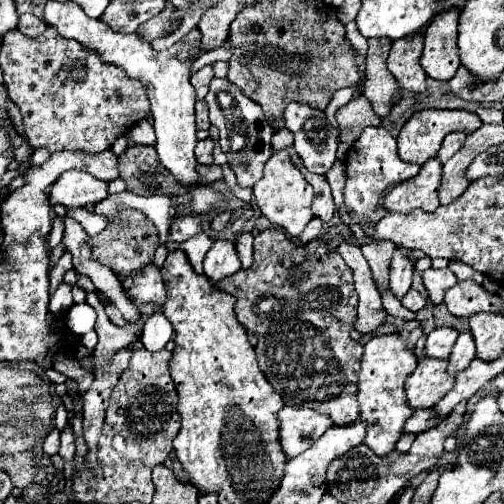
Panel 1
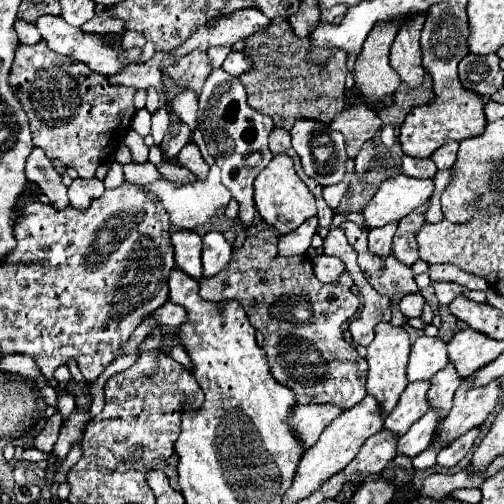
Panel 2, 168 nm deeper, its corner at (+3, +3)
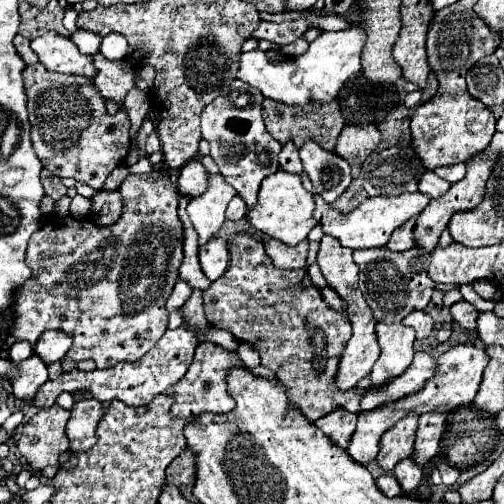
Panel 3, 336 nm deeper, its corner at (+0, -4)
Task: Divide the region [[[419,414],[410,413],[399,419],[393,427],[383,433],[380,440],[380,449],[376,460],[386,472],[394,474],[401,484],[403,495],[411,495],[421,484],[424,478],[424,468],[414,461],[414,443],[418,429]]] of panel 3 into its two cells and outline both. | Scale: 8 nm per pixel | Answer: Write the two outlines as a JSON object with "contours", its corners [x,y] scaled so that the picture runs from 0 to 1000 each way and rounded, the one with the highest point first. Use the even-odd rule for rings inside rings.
{"contours":[[[[808,821],[756,865],[746,913],[762,935],[776,938],[788,917],[821,897],[829,831],[831,821]]],[[[817,899],[788,917],[776,938],[796,960],[800,982],[815,982],[839,954],[843,935],[821,915],[821,901]]]]}

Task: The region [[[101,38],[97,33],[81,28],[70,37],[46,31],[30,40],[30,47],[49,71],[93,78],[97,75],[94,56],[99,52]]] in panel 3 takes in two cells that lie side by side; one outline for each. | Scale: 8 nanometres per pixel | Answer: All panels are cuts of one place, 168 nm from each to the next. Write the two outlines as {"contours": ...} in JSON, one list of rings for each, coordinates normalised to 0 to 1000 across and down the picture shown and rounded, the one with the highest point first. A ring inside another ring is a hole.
{"contours":[[[[155,56],[139,75],[145,79],[145,85],[153,89],[161,107],[177,107],[181,111],[188,111],[188,107],[196,103],[196,89],[202,83],[202,73],[192,65],[161,56]]],[[[91,62],[60,79],[60,93],[73,105],[77,123],[97,141],[183,155],[192,149],[187,111],[161,107],[139,73],[117,69],[109,62]]]]}

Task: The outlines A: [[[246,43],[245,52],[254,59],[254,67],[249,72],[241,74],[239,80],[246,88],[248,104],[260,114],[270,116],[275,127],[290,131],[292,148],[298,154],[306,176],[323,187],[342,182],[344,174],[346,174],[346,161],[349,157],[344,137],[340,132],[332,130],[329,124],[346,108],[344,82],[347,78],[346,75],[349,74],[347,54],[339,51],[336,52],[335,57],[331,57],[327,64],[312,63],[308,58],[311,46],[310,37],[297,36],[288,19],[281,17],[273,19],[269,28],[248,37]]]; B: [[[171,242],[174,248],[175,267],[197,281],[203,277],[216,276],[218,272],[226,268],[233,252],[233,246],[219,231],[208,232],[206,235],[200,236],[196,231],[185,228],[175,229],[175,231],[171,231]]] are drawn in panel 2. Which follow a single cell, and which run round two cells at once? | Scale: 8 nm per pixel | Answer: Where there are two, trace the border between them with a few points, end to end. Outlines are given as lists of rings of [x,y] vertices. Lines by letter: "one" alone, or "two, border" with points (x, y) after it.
A: two, border (328, 125), (317, 119), (300, 118), (290, 130)
B: two, border (201, 236), (200, 260), (203, 276)

